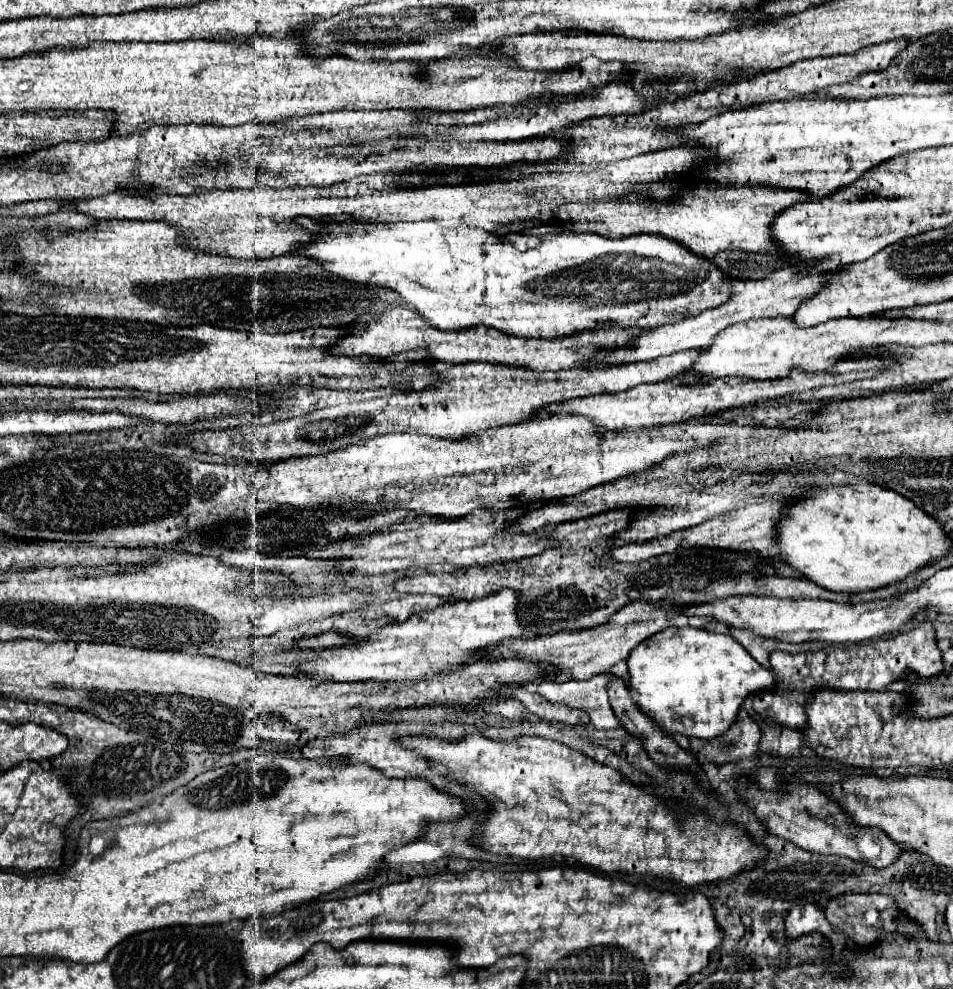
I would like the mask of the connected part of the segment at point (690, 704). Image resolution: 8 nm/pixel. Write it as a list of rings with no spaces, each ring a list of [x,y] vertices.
[[[668,628],[662,630],[648,640],[644,640],[636,650],[630,652],[628,658],[630,670],[630,686],[640,692],[638,708],[654,720],[664,724],[668,734],[684,734],[696,738],[714,738],[722,736],[738,716],[742,702],[750,694],[758,694],[764,690],[772,690],[776,678],[770,670],[758,664],[746,648],[736,642],[730,634],[714,634],[698,628]]]

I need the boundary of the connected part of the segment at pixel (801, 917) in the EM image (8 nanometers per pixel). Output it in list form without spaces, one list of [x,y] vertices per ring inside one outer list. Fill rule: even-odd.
[[[804,904],[804,906],[792,908],[792,912],[788,912],[784,920],[784,926],[788,938],[798,938],[808,932],[822,932],[826,938],[832,938],[832,942],[836,944],[838,950],[848,940],[844,934],[834,932],[834,928],[828,924],[828,920],[824,918],[824,912],[818,904]]]

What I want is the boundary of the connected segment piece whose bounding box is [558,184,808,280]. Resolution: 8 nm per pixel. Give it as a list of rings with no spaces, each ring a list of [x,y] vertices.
[[[706,184],[706,186],[692,186],[678,195],[678,199],[670,204],[654,204],[646,200],[642,194],[628,194],[620,200],[602,203],[563,203],[558,207],[558,220],[574,228],[576,233],[598,234],[597,224],[601,223],[607,229],[607,237],[618,239],[640,233],[660,234],[668,236],[670,240],[676,240],[678,244],[684,244],[692,254],[710,260],[712,266],[716,266],[722,274],[734,278],[734,280],[762,280],[764,276],[770,276],[772,272],[784,268],[784,260],[776,256],[776,240],[772,240],[772,220],[784,208],[790,208],[792,204],[800,204],[808,200],[806,192],[800,190],[778,190],[770,186],[740,186],[740,188],[720,188],[718,184]]]

